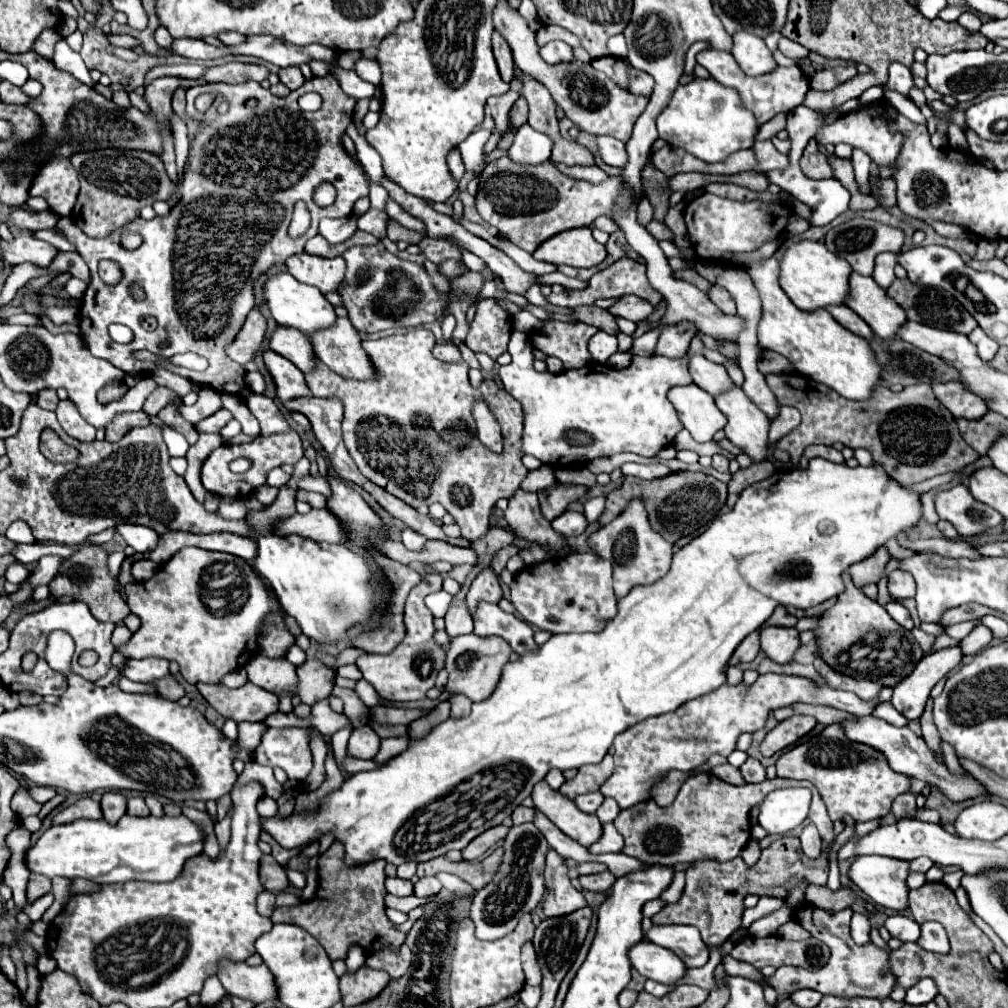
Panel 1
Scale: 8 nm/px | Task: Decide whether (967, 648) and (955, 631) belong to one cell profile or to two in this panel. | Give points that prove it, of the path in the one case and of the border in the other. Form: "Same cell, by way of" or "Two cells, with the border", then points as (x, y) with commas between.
Two cells, with the border (959, 641), (962, 641), (964, 638), (966, 638), (966, 636), (970, 634), (970, 632), (980, 622)

